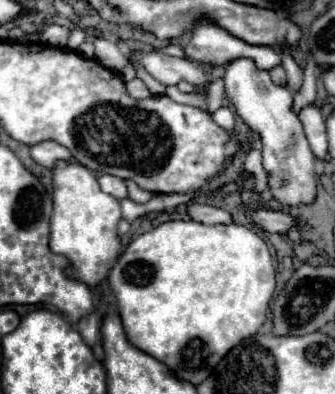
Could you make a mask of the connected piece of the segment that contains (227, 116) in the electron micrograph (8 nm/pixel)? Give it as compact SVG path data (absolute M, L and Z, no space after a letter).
M220 107L212 116L213 120L228 132L235 131L235 113L229 107Z

